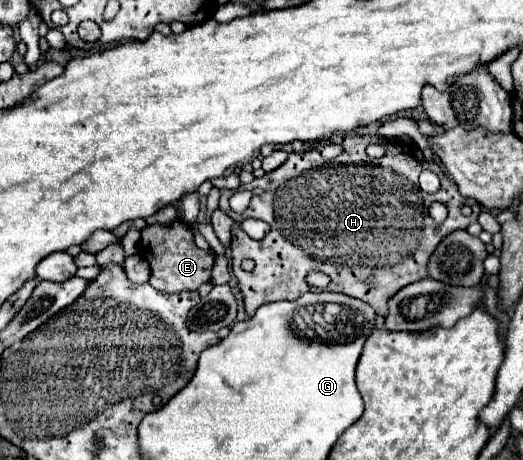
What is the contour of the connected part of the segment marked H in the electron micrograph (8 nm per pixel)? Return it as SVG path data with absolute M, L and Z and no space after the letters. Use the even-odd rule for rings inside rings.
M343 133L343 135L333 135L331 141L317 143L313 149L309 149L301 155L289 153L287 161L279 169L265 173L261 179L251 181L247 187L245 185L239 187L239 189L247 189L247 191L261 187L267 191L263 195L253 195L251 205L241 215L229 209L229 197L233 195L233 191L229 191L229 189L221 191L221 209L235 221L235 225L231 229L231 235L235 237L235 242L231 243L231 263L233 274L237 278L241 293L243 293L245 311L249 317L253 317L255 311L265 303L295 301L303 293L311 291L311 287L305 283L305 277L313 269L327 273L331 277L331 285L327 287L327 291L339 291L339 293L357 297L357 299L369 303L377 311L377 315L385 315L387 301L389 301L389 297L393 297L393 293L397 293L399 289L403 289L405 285L409 285L413 281L421 281L427 277L429 257L433 255L433 249L443 241L443 237L447 237L449 233L453 233L457 229L465 229L471 221L477 219L481 205L473 199L461 197L457 191L457 185L441 171L441 167L433 161L423 159L421 149L415 147L415 151L413 149L405 151L403 147L397 147L397 141L387 141L387 155L381 159L371 159L365 153L365 147L369 143L383 143L383 141L377 135L357 137L357 135ZM327 143L341 145L343 153L331 161L325 161L321 157L321 147L325 147ZM423 169L431 169L441 179L441 189L433 195L421 191L421 187L417 183L419 173ZM433 201L439 201L449 209L449 215L441 225L437 225L429 217L429 205ZM465 205L473 207L471 217L465 217L461 213L461 207L465 207ZM249 217L269 223L271 229L261 241L253 241L239 227L239 223ZM245 257L255 261L255 269L251 273L245 273L241 269L241 261Z

